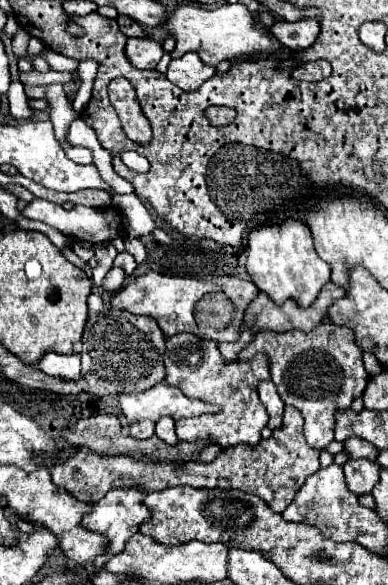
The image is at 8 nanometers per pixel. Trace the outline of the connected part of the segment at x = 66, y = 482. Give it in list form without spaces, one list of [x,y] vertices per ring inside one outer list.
[[[285,407],[283,425],[273,431],[269,439],[261,439],[259,445],[235,445],[221,449],[218,457],[211,463],[153,463],[139,461],[127,455],[107,457],[97,455],[85,449],[79,449],[65,461],[57,463],[51,469],[51,481],[57,487],[67,489],[75,499],[85,503],[97,503],[103,495],[117,487],[141,487],[147,491],[163,491],[177,485],[201,489],[241,489],[247,493],[259,495],[267,505],[271,505],[277,513],[283,513],[287,505],[295,499],[297,491],[303,487],[305,479],[319,471],[319,449],[307,445],[303,437],[303,417],[295,407]]]

